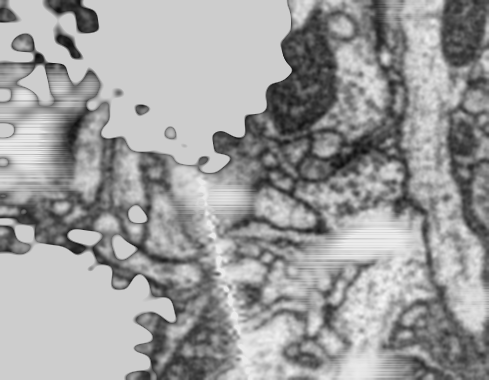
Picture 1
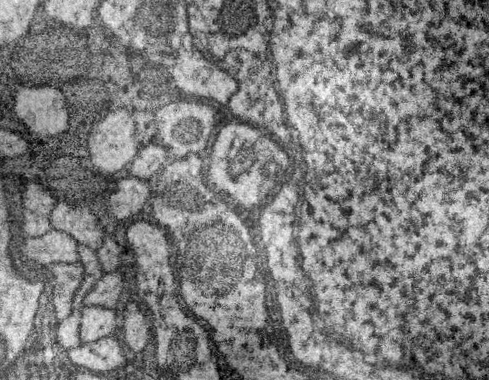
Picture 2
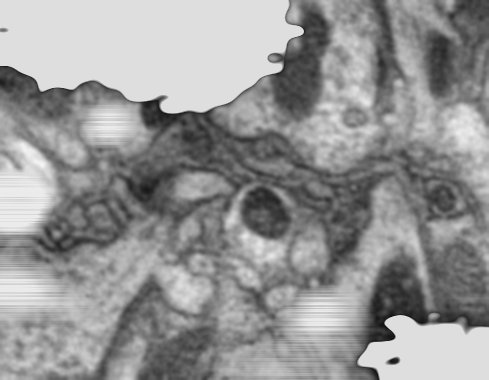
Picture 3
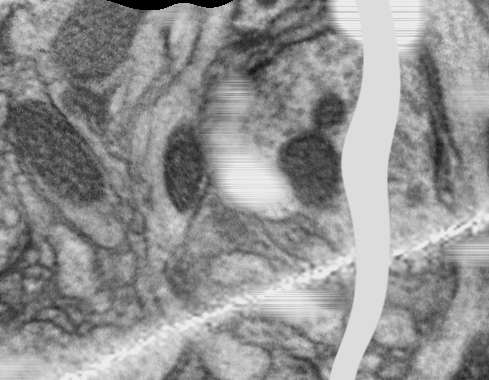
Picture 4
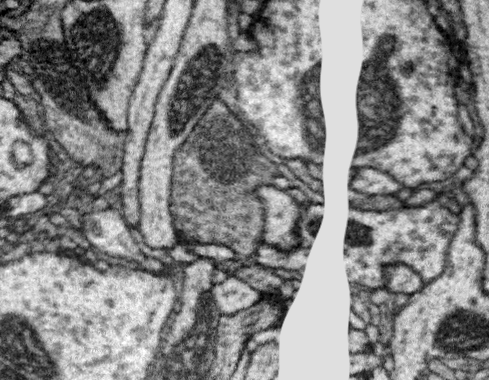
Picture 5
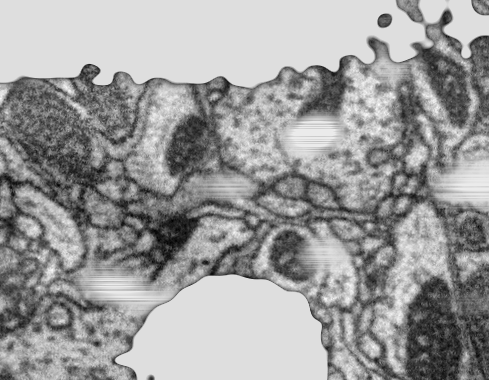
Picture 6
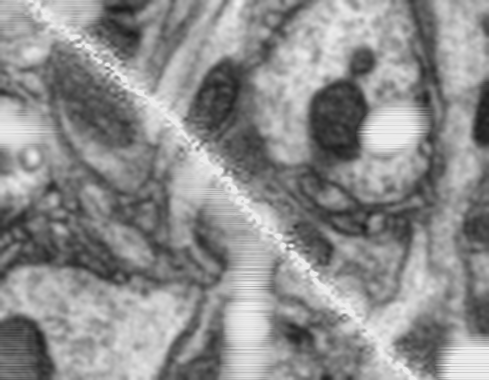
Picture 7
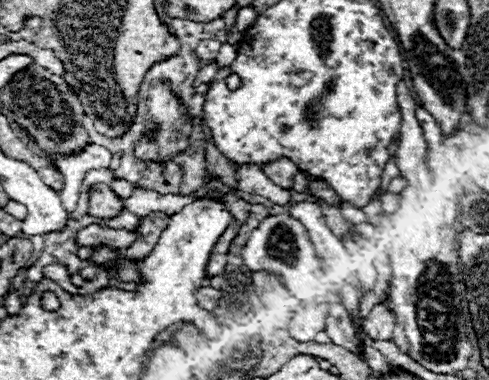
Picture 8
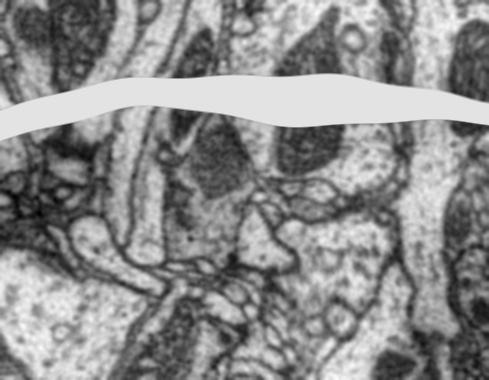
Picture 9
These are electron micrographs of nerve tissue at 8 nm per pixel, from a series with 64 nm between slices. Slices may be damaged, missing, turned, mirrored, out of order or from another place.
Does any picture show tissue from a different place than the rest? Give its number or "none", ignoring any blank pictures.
2

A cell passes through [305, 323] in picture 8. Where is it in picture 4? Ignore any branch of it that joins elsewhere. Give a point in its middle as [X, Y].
[367, 362]

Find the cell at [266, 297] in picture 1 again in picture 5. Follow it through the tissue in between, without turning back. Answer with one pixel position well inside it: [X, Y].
[355, 342]

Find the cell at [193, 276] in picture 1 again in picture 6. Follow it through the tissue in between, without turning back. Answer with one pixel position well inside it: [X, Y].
[61, 234]

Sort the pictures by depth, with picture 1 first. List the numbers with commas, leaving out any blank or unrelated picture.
1, 9, 5, 7, 4, 3, 6, 8

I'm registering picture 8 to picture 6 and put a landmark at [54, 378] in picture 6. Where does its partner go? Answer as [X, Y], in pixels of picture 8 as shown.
[42, 362]

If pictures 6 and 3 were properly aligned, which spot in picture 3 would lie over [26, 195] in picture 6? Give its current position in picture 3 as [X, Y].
[1, 134]

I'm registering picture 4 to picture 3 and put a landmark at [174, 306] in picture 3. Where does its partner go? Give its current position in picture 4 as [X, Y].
[219, 377]

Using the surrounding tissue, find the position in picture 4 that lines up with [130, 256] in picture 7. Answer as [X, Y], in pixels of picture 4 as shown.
[97, 309]

